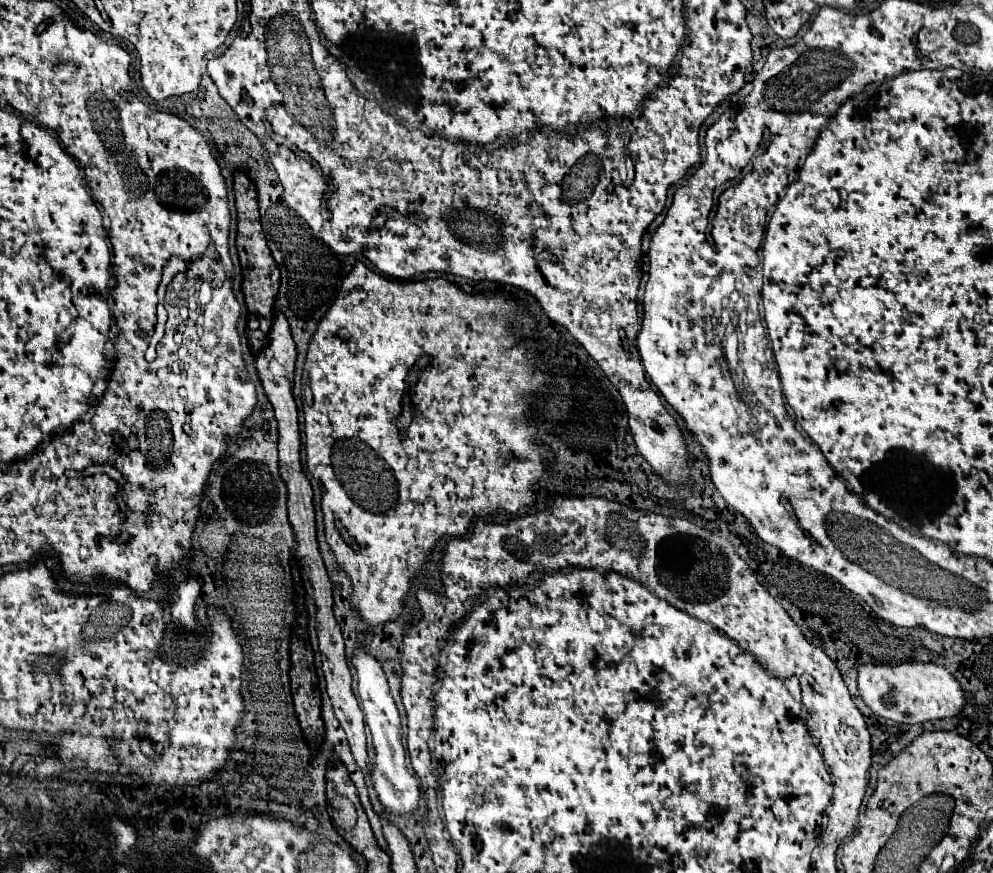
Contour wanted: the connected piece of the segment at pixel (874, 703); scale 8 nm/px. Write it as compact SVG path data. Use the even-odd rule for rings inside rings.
M923 662L903 664L861 664L857 668L857 688L873 714L899 724L921 724L927 720L957 716L963 710L963 690L947 668Z

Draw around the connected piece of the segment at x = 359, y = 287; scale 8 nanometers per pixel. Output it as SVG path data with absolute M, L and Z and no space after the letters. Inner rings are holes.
M363 262L355 264L355 268L343 280L343 288L341 288L335 304L329 308L327 316L323 318L323 324L319 324L319 332L315 332L315 336L311 340L311 348L307 352L307 364L305 364L305 380L309 382L311 390L313 390L313 402L310 408L304 411L307 470L325 488L325 492L323 492L325 538L327 538L330 548L333 548L333 553L337 554L339 564L347 570L347 574L353 582L353 598L351 598L353 609L368 626L375 627L375 624L381 624L387 620L397 620L399 616L409 616L409 610L404 604L407 590L411 586L415 572L423 569L429 550L433 550L435 542L441 536L463 536L475 516L487 516L487 514L495 512L497 508L505 510L507 514L515 514L519 508L535 502L535 494L531 492L531 486L545 476L543 458L551 456L551 450L543 448L543 444L535 444L537 430L533 426L529 426L529 422L525 420L531 400L535 398L535 390L543 388L543 384L549 380L549 374L543 374L539 370L539 366L531 354L523 354L523 350L515 348L515 340L519 336L533 336L531 326L535 326L535 322L529 318L529 314L523 308L515 306L515 300L505 298L503 294L471 296L471 294L465 294L459 286L455 286L443 278L406 282L387 280L387 278L371 272ZM411 366L413 366L413 373L417 373L416 377L418 377L413 386L409 385L411 375L407 375ZM363 448L371 448L373 452L379 452L379 456L375 456L375 460L363 460Z

